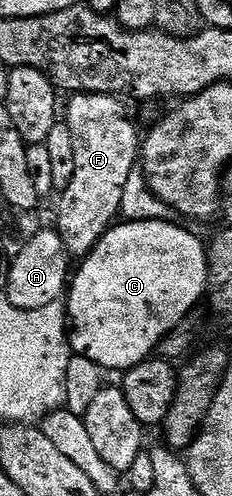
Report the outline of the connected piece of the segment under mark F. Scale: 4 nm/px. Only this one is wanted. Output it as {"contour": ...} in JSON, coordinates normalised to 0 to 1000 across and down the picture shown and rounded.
{"contour":[[[319,188],[297,194],[302,210],[280,210],[276,246],[306,264],[319,286],[319,321],[328,349],[263,379],[267,403],[250,409],[250,452],[241,464],[276,486],[284,512],[384,516],[388,504],[422,496],[440,476],[474,464],[483,452],[513,440],[522,421],[522,393],[534,389],[552,349],[586,335],[603,321],[603,270],[595,256],[543,234],[543,216],[513,194],[491,188]]]}

